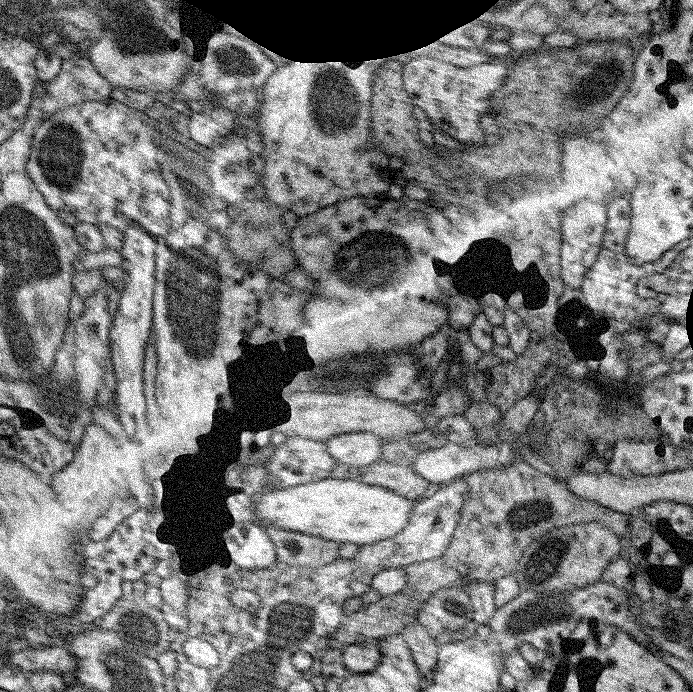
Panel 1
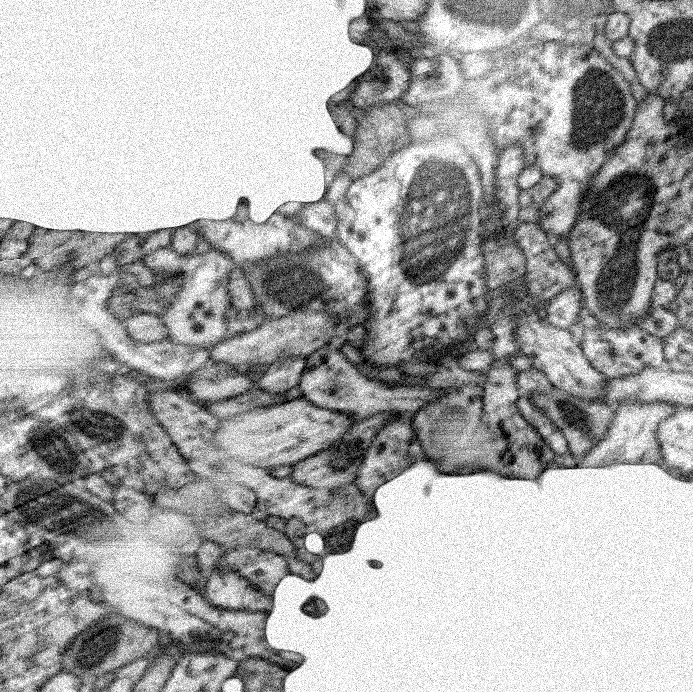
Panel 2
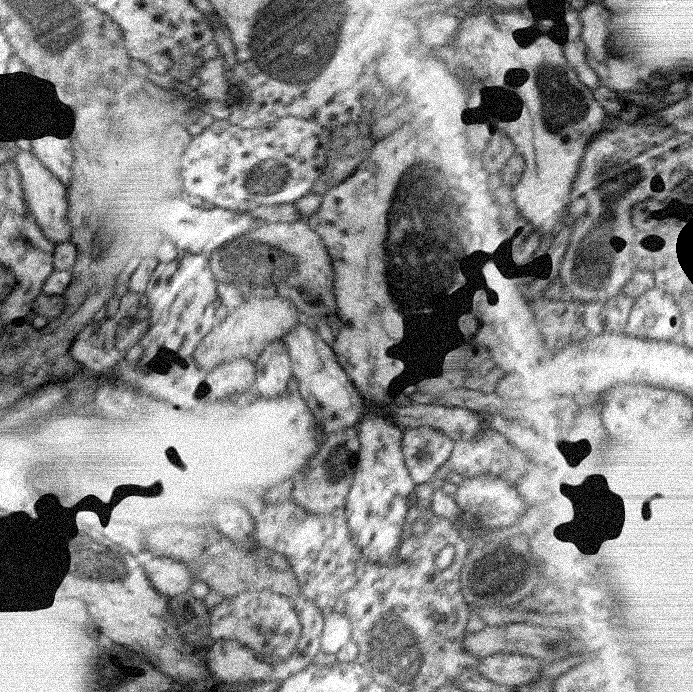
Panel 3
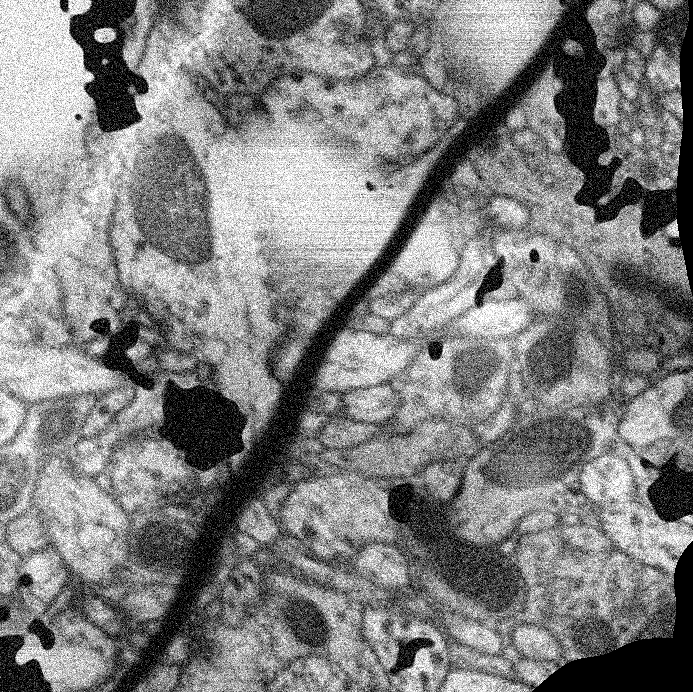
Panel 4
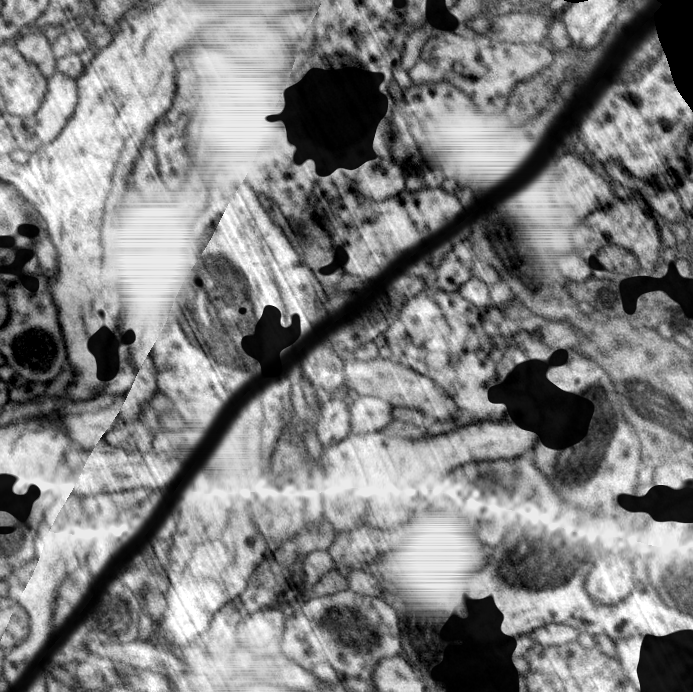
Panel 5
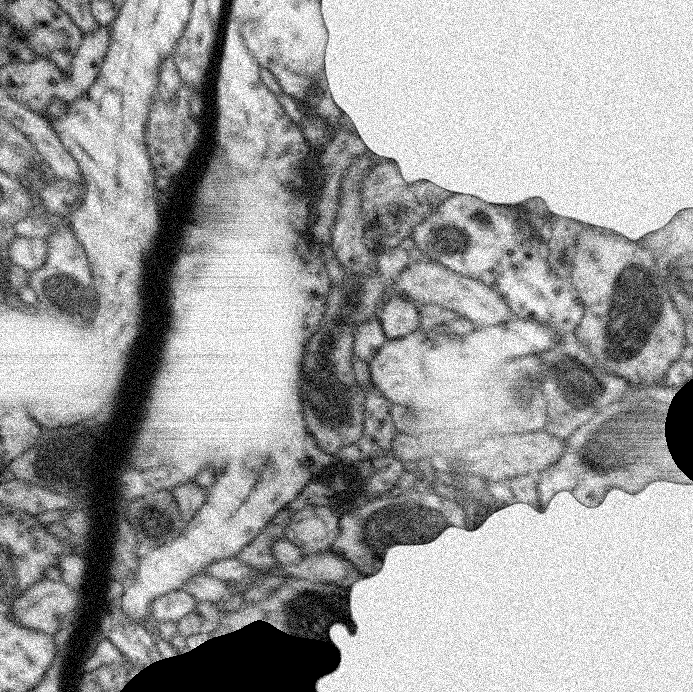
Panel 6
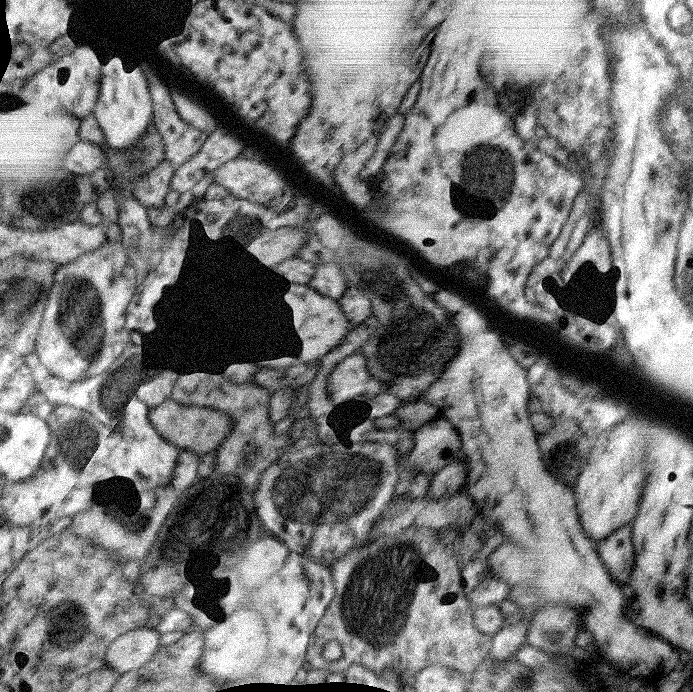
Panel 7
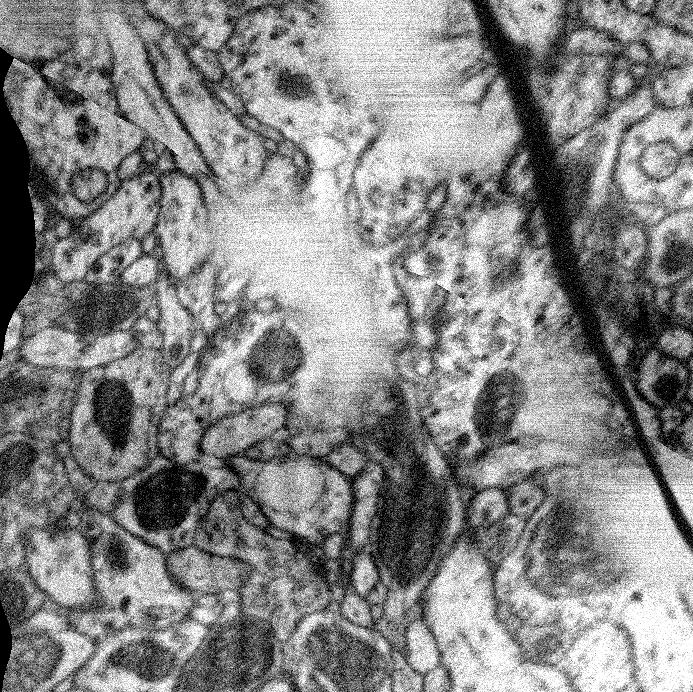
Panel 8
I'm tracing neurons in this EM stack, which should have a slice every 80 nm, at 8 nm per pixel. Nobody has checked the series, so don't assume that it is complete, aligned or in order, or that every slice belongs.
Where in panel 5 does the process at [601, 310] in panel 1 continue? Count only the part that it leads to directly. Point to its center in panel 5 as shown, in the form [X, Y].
[630, 224]

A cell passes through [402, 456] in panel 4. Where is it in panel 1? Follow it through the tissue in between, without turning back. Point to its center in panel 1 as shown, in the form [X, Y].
[391, 613]

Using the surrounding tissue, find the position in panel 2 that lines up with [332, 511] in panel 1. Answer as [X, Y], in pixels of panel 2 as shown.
[301, 433]

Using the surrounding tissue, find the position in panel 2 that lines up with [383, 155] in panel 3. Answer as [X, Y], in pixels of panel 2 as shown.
[404, 150]

